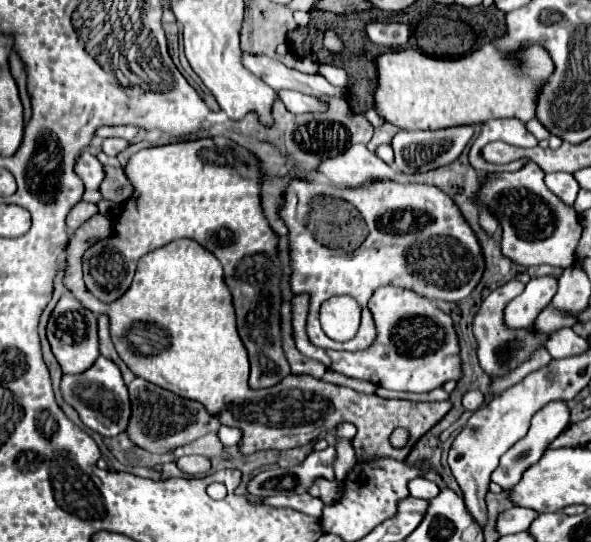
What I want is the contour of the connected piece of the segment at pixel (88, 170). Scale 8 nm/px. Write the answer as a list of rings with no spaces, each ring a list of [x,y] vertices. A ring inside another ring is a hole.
[[[83,150],[81,156],[75,162],[75,174],[83,180],[83,186],[85,186],[83,200],[97,204],[99,198],[101,198],[99,186],[101,186],[101,182],[105,178],[101,162],[95,156],[91,156],[87,150]]]

